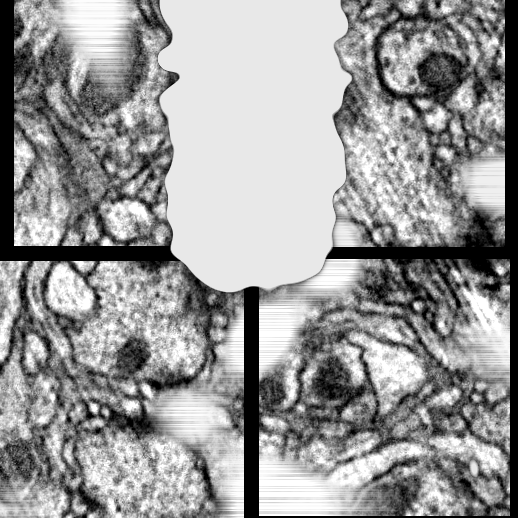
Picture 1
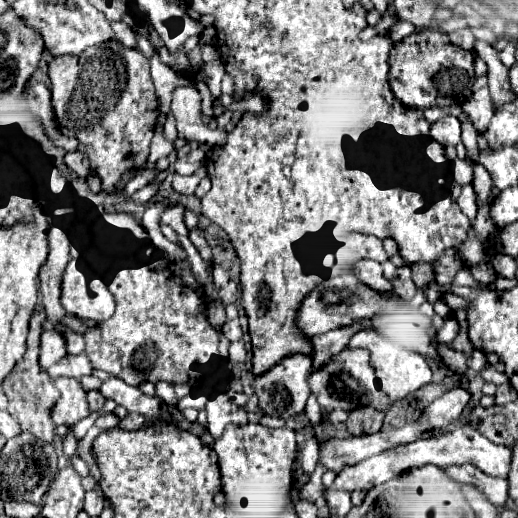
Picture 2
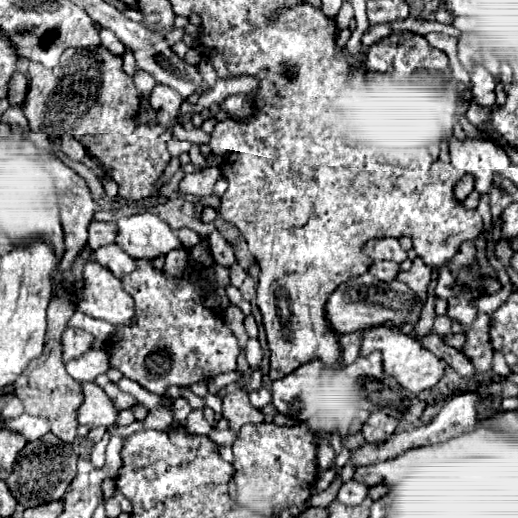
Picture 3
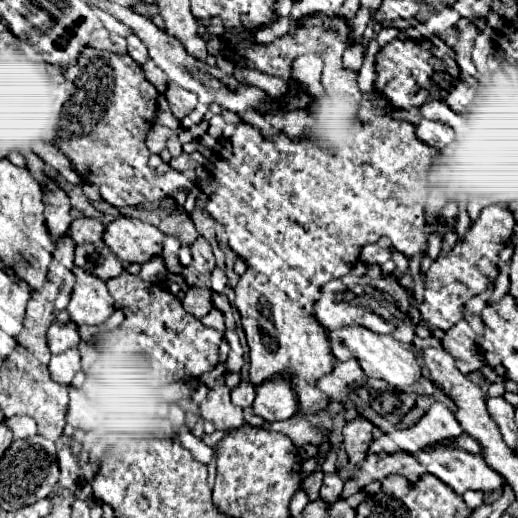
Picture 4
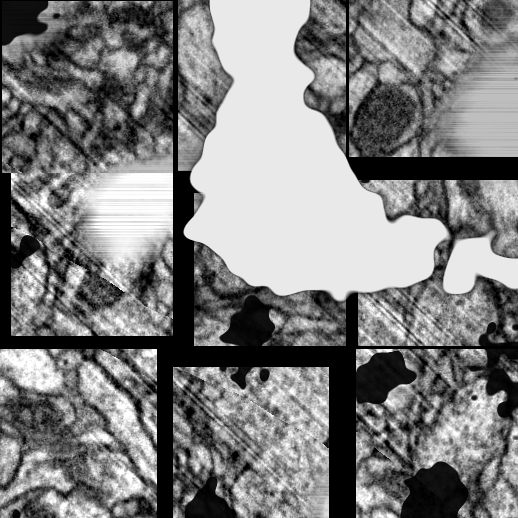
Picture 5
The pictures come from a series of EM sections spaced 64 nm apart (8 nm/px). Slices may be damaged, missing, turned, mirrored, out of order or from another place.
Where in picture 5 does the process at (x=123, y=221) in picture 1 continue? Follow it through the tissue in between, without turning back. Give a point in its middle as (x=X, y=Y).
(x=334, y=79)

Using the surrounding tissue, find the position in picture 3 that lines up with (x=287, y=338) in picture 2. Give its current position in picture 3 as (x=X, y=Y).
(x=305, y=338)

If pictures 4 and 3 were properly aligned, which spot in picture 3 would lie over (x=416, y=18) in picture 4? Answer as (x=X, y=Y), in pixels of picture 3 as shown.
(x=398, y=18)

